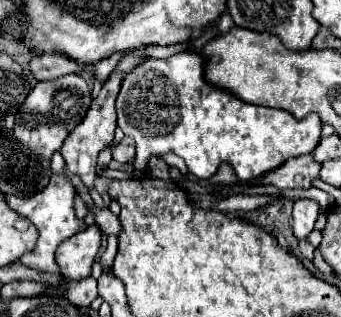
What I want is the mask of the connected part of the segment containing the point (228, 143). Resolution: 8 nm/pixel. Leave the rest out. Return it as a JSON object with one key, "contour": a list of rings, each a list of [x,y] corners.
{"contour":[[[182,51],[168,59],[144,59],[140,65],[136,65],[122,81],[122,89],[116,99],[116,111],[118,111],[118,127],[124,131],[124,135],[132,137],[136,141],[136,171],[146,169],[146,161],[152,155],[164,155],[174,153],[184,159],[188,171],[200,179],[208,179],[216,173],[218,165],[222,161],[228,161],[240,181],[250,181],[254,177],[264,175],[266,171],[276,169],[290,157],[308,155],[314,151],[314,147],[320,141],[320,127],[322,121],[316,113],[294,119],[288,115],[288,111],[282,109],[270,109],[270,107],[256,107],[234,93],[216,87],[206,81],[206,57],[196,51]]]}

